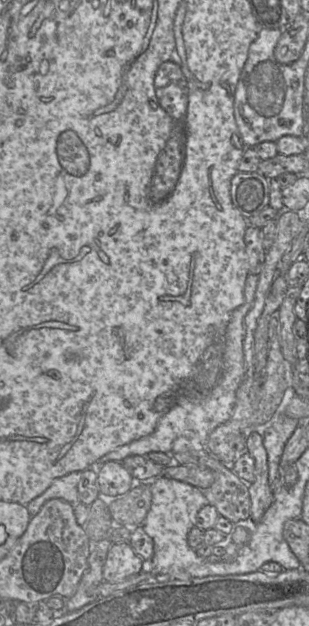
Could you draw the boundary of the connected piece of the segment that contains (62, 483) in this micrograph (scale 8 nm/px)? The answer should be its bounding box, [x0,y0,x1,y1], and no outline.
[26,471,81,516]

